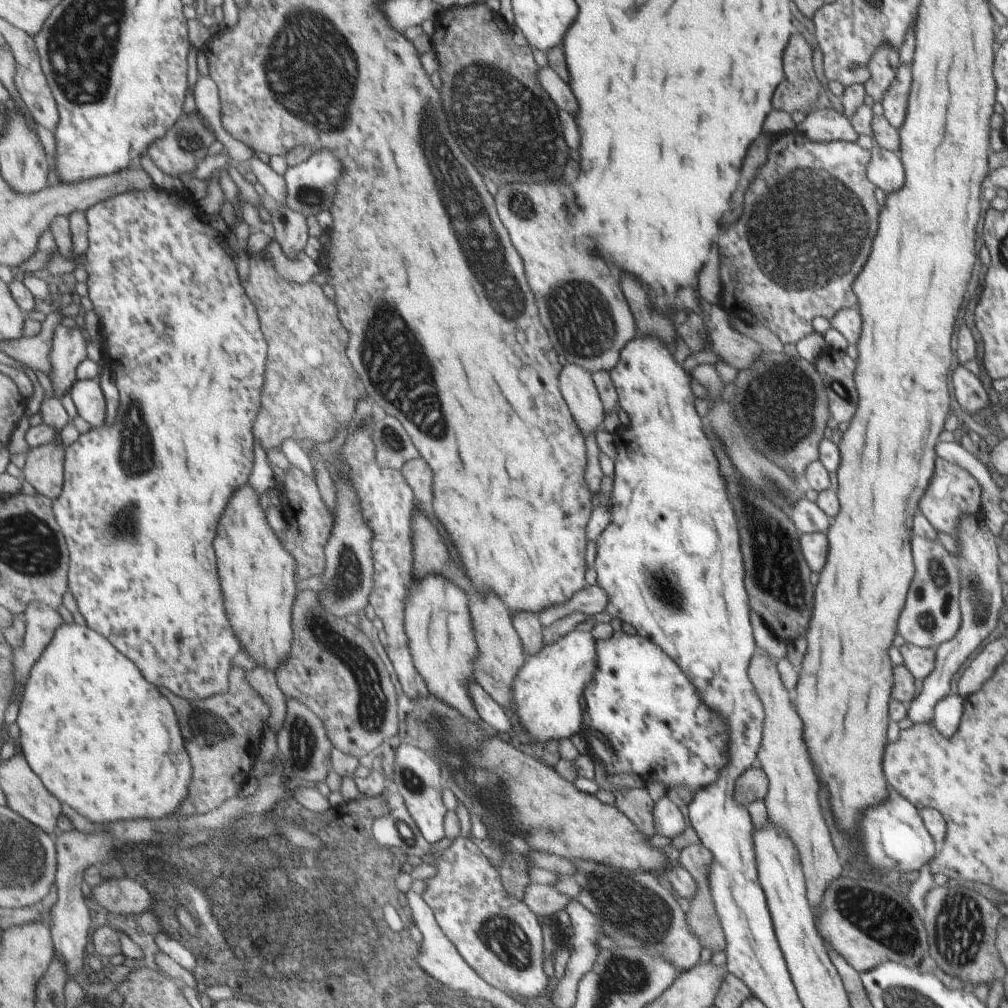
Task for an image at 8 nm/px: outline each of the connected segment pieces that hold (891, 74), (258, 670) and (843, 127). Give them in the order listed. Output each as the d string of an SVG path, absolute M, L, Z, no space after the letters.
M881 44L875 48L867 64L870 76L863 84L865 94L874 102L881 102L885 90L889 88L889 84L895 77L898 65L898 50L895 50L893 46Z
M256 664L247 672L245 679L268 706L270 715L266 720L266 724L273 729L274 733L278 732L280 728L283 728L283 724L285 724L288 699L283 694L283 690L279 688L273 671Z
M813 108L806 114L803 122L796 124L796 128L811 142L835 140L855 142L857 140L857 134L847 122L847 118L832 108Z

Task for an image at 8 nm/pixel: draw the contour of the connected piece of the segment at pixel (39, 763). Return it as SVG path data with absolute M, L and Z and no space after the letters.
M74 622L61 624L53 636L53 640L47 644L43 650L41 658L37 664L31 668L29 680L26 682L25 702L21 708L21 714L17 714L16 723L20 729L18 740L22 753L25 754L29 766L33 768L35 774L46 784L46 788L60 802L71 806L76 812L85 816L91 823L113 823L119 820L137 820L137 818L147 818L147 820L163 820L171 814L181 813L181 804L189 798L189 788L193 784L193 764L187 746L186 738L183 738L179 718L175 714L175 708L171 702L159 692L155 684L145 680L141 670L133 660L129 660L125 654L121 654L105 635L91 629L88 625L79 625Z

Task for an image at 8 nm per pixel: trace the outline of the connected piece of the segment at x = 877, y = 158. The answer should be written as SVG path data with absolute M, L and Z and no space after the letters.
M876 145L869 152L870 163L866 167L866 178L885 194L899 190L903 186L900 158Z

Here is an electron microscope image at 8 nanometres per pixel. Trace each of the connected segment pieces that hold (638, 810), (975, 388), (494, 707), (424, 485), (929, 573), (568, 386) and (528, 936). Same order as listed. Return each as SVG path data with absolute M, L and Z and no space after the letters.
M631 788L613 792L614 808L621 811L627 819L649 839L654 834L651 810L653 801L644 788Z
M959 366L951 376L951 386L958 406L965 412L977 412L991 407L985 390L978 378Z
M475 682L467 684L467 692L474 703L480 721L491 726L496 732L513 733L511 722L503 710Z
M418 457L406 461L399 470L407 482L407 487L411 490L413 499L422 506L429 507L433 498L431 492L433 476L431 476L429 466Z
M917 536L911 542L911 550L915 550L915 586L909 586L905 606L897 620L897 632L905 643L935 650L941 642L951 640L959 629L957 558L945 552L937 540Z
M568 364L563 366L563 398L567 398L567 406L573 410L575 423L583 432L583 437L593 434L600 427L603 421L603 407L597 395L591 373L576 366Z
M455 838L449 848L442 850L435 861L435 876L427 880L427 886L420 895L429 906L437 926L445 938L455 946L455 950L465 964L486 984L509 994L525 998L539 998L547 986L547 978L541 970L541 928L533 912L519 898L507 894L501 884L495 868L479 852L479 848L466 838Z

